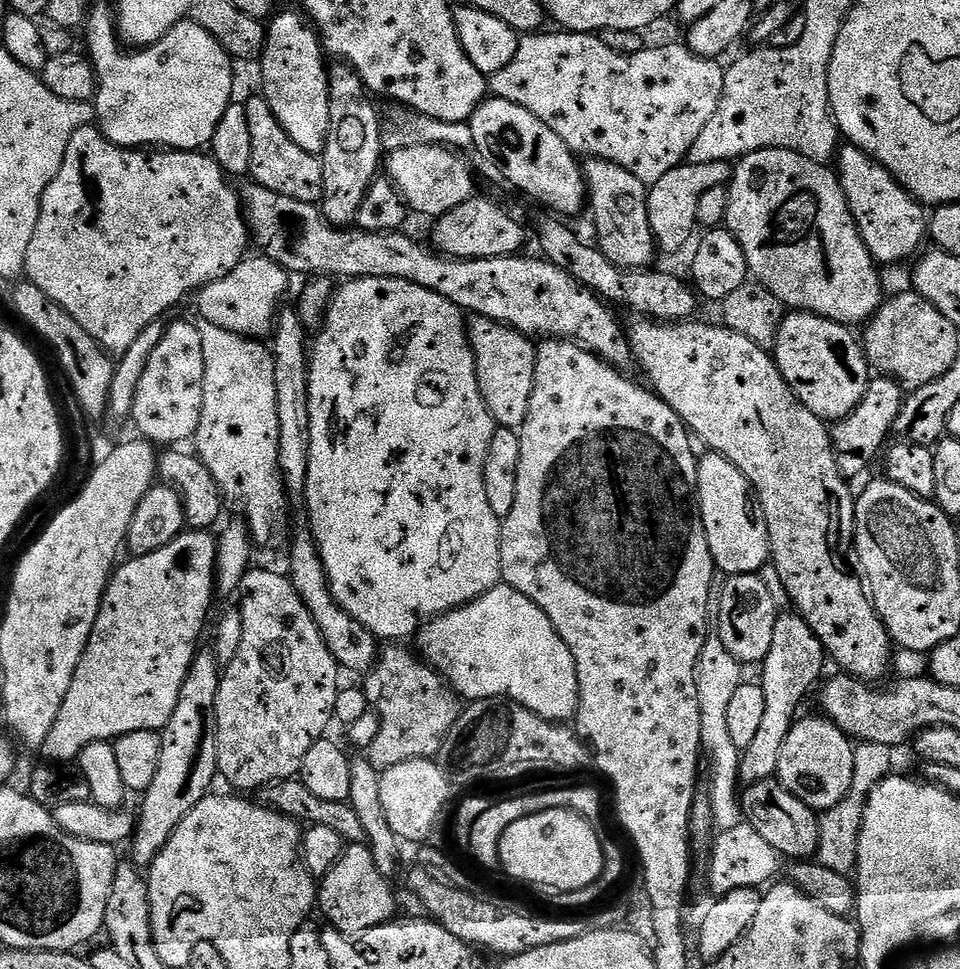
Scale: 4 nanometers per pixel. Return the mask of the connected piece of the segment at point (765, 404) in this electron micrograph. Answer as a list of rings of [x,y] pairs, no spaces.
[[[636,318],[626,328],[635,363],[640,363],[641,370],[648,375],[647,383],[668,403],[670,410],[682,418],[689,433],[699,443],[701,440],[705,449],[725,456],[742,470],[768,527],[768,541],[772,547],[770,562],[786,586],[791,607],[800,613],[810,630],[814,630],[831,663],[833,660],[840,667],[837,669],[857,680],[883,681],[883,676],[890,672],[894,645],[861,577],[854,568],[852,573],[848,565],[848,556],[850,560],[854,548],[856,501],[854,492],[848,489],[849,481],[836,465],[829,425],[802,406],[782,378],[773,353],[767,347],[750,342],[750,338],[725,328],[723,323],[699,324],[698,321],[696,318],[679,322]]]

